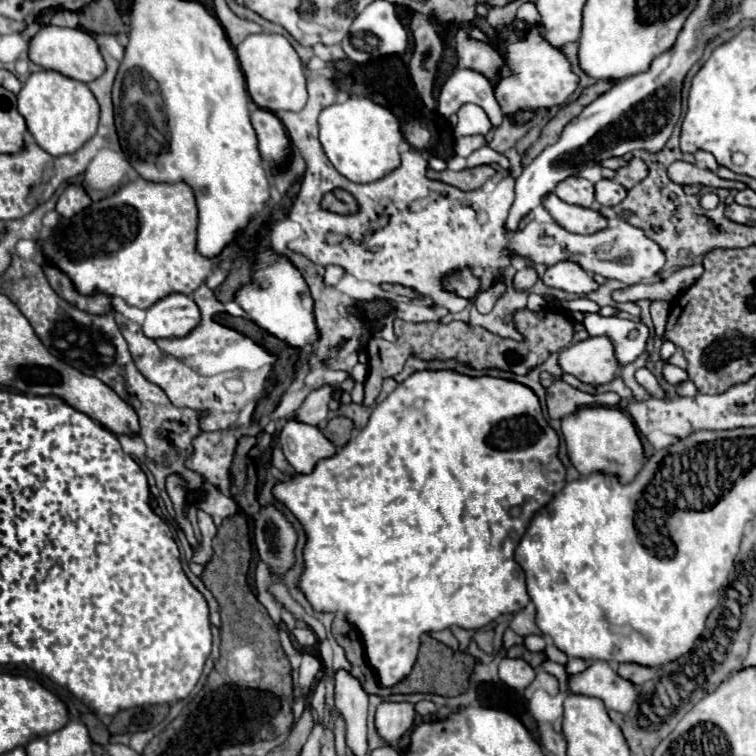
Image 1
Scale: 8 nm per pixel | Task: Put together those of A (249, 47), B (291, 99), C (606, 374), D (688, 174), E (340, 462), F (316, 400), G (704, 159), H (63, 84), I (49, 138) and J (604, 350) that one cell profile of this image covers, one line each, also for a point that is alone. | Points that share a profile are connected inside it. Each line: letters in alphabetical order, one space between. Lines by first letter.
A B
C J
D
E
F
G
H I

